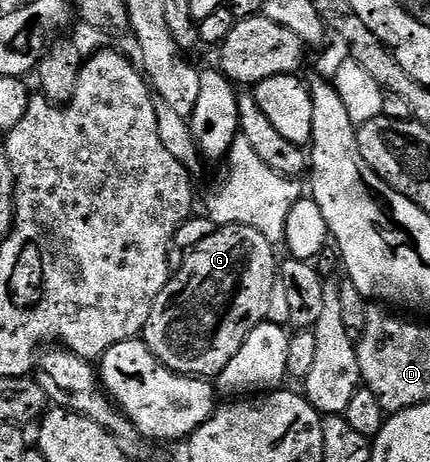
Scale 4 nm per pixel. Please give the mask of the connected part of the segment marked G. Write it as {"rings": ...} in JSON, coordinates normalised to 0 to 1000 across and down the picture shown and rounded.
{"rings":[[[533,485],[498,498],[491,506],[491,515],[472,515],[472,524],[463,524],[463,532],[453,532],[449,543],[423,561],[430,565],[423,567],[421,582],[416,582],[414,589],[409,582],[409,587],[395,595],[388,619],[379,619],[370,645],[360,645],[360,662],[351,662],[351,688],[342,688],[337,716],[333,721],[337,747],[351,758],[351,766],[360,766],[360,775],[370,775],[370,784],[381,797],[395,797],[400,805],[412,805],[419,814],[502,818],[512,812],[528,788],[547,775],[547,766],[556,764],[558,751],[565,749],[574,727],[584,723],[598,706],[626,690],[630,636],[649,610],[649,554],[642,554],[635,541],[640,541],[640,528],[623,522],[602,498],[586,496],[584,489]]]}

